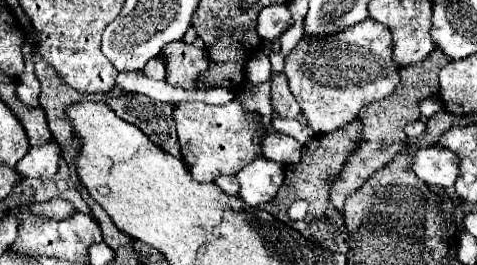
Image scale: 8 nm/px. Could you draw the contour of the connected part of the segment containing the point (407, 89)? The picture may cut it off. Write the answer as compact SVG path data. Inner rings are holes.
M433 49L423 61L399 69L401 85L389 97L361 107L361 111L357 115L357 119L363 123L363 129L359 135L361 143L347 157L341 173L329 185L329 203L333 205L333 209L341 211L345 197L349 193L353 193L357 187L361 187L373 171L385 167L385 163L389 163L389 159L393 159L393 155L397 155L397 151L401 151L401 147L405 147L407 135L403 133L403 129L407 123L419 119L419 101L431 97L437 91L437 75L439 75L441 67L447 63L449 63L449 59L439 49Z

